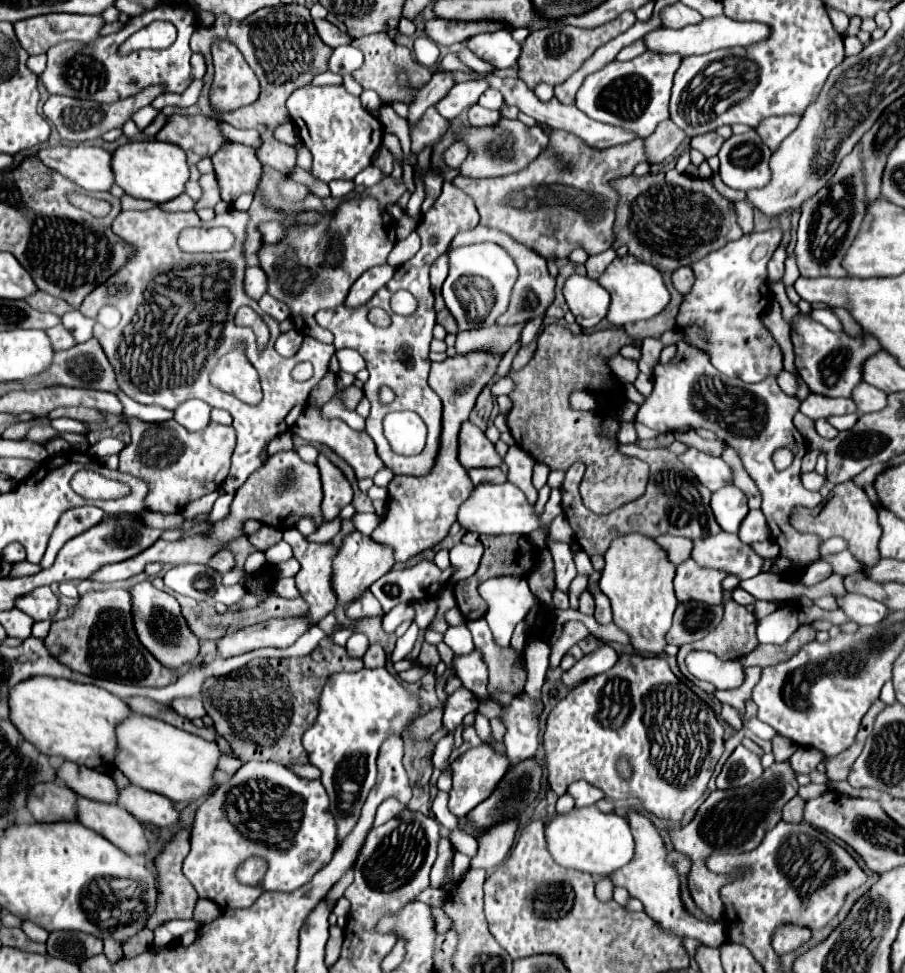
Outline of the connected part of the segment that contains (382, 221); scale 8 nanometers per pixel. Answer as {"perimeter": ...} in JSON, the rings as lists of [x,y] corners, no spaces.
{"perimeter":[[[367,197],[367,199],[347,199],[347,201],[343,201],[333,217],[323,217],[319,213],[301,213],[295,221],[289,221],[285,225],[289,229],[287,237],[273,247],[263,245],[261,251],[259,251],[261,267],[269,277],[267,293],[289,305],[291,319],[295,323],[295,329],[301,335],[315,337],[323,343],[333,343],[331,331],[319,327],[313,321],[313,315],[319,309],[331,309],[331,307],[337,307],[339,303],[343,303],[351,285],[355,283],[355,279],[361,277],[361,273],[365,273],[371,267],[383,265],[387,261],[385,257],[389,257],[389,253],[391,253],[391,249],[395,247],[395,241],[397,241],[395,221],[393,219],[389,221],[389,213],[381,211],[377,207],[377,201]]]}

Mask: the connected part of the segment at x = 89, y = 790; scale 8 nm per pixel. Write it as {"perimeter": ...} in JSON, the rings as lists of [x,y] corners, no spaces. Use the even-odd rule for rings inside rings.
{"perimeter":[[[65,761],[59,767],[57,775],[69,787],[73,787],[73,791],[77,791],[77,795],[81,797],[101,801],[101,803],[117,803],[119,799],[117,783],[111,779],[111,775],[101,773],[97,769],[89,769],[89,767],[81,767],[77,763]]]}

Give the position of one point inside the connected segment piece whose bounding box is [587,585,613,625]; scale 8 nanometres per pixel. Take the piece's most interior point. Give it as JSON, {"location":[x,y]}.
{"location":[603,614]}

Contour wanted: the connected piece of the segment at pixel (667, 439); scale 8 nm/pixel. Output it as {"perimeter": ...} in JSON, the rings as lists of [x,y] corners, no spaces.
{"perimeter":[[[665,433],[665,435],[659,435],[657,439],[651,439],[651,441],[637,441],[637,445],[641,447],[667,447],[673,443],[673,433]]]}

